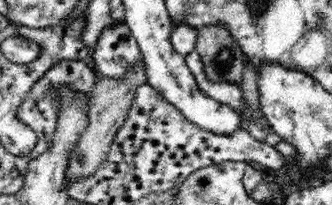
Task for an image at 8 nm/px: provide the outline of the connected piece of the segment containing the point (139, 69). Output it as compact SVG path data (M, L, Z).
M142 59L131 68L128 68L122 79L100 76L96 81L92 91L90 91L91 97L88 101L88 127L86 127L86 131L82 131L80 141L70 151L70 161L68 161L68 167L66 167L64 189L67 183L72 180L91 176L106 159L116 132L125 122L128 111L133 106L132 101L134 101L136 89L140 85L147 83L147 81L148 78L146 78L146 72L144 72L144 62Z

